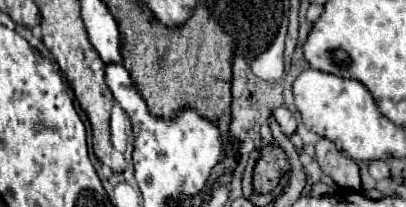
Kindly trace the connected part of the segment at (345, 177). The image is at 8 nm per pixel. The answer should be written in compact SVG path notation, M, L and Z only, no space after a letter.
M319 139L315 145L315 157L323 173L329 175L339 187L361 191L359 165L353 159L341 155L341 151L329 139Z

